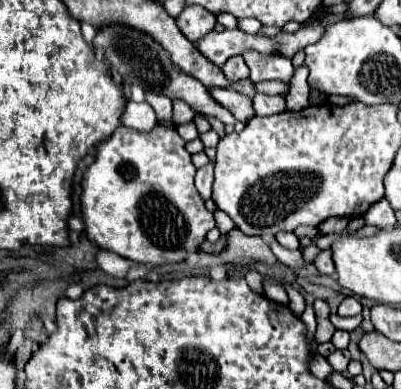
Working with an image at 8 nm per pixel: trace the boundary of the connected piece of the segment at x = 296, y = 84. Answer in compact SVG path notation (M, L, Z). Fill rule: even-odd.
M307 67L295 69L295 75L290 81L290 88L285 95L286 109L290 111L299 111L310 106L309 103L309 85L307 85Z

